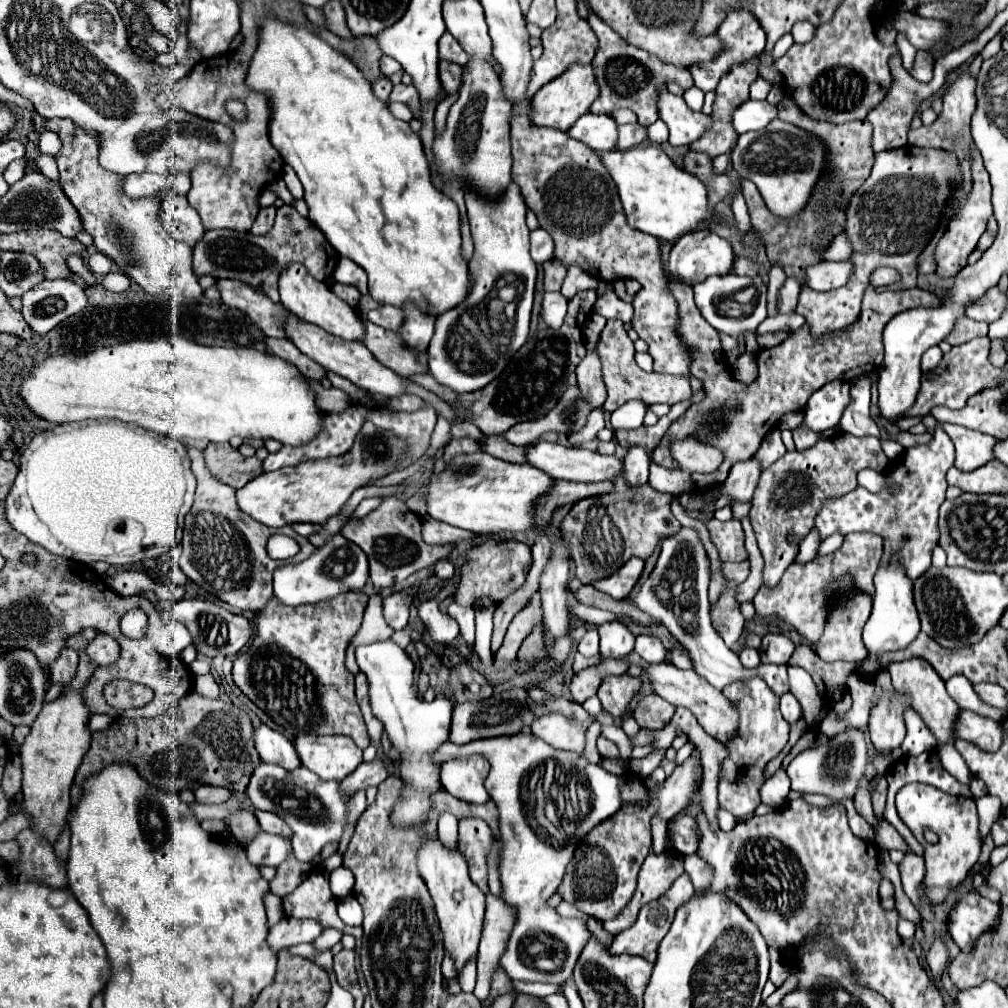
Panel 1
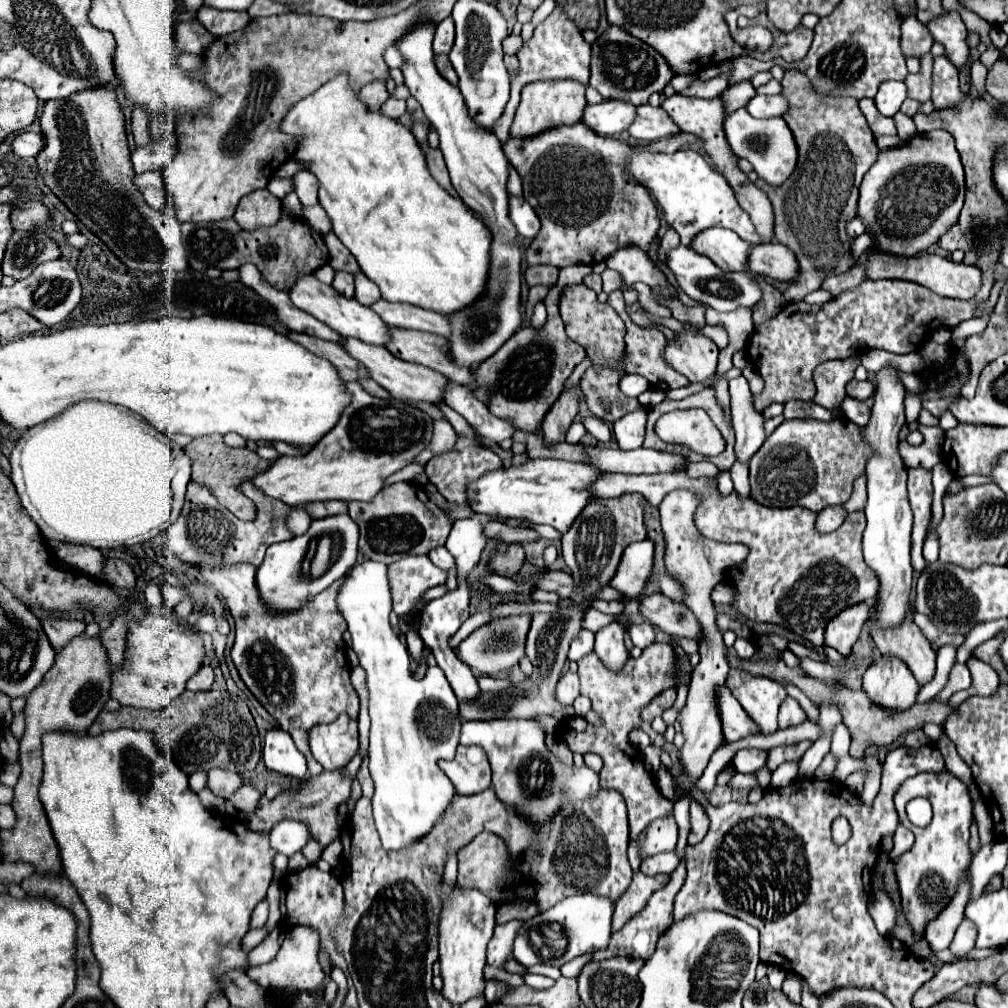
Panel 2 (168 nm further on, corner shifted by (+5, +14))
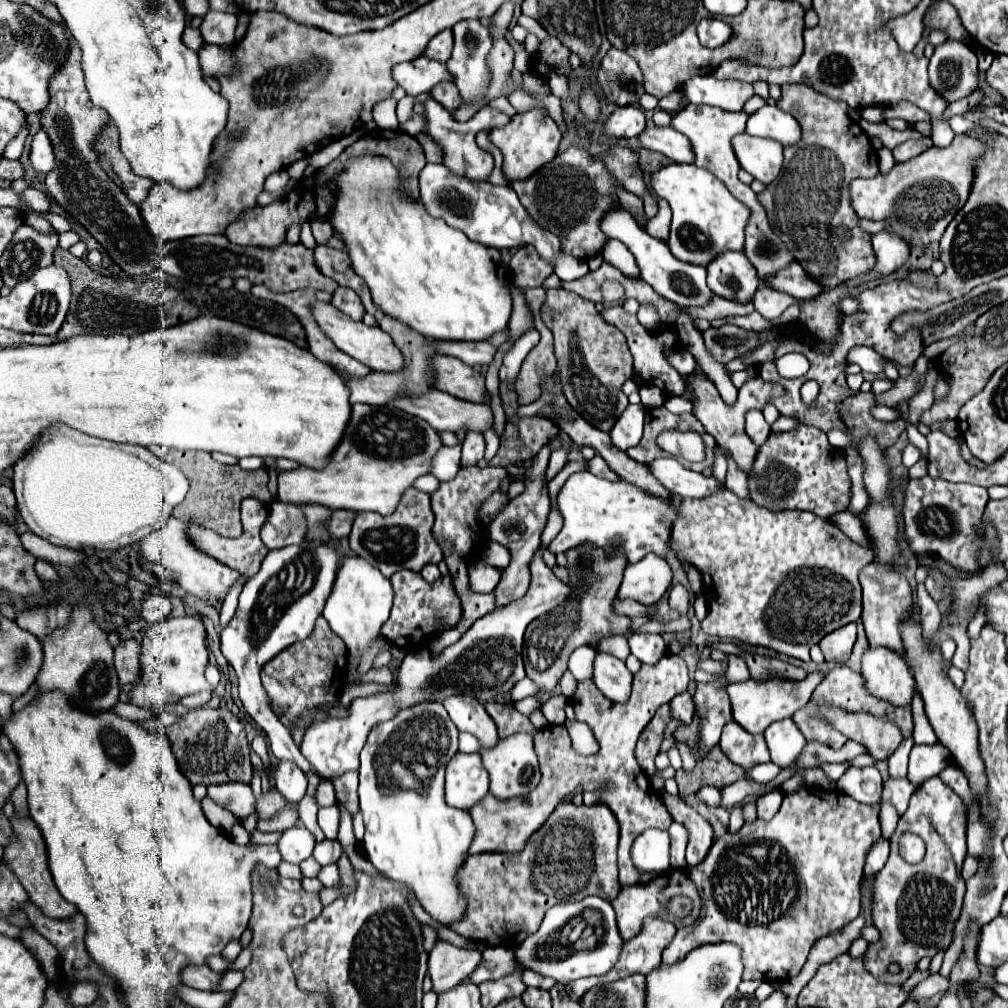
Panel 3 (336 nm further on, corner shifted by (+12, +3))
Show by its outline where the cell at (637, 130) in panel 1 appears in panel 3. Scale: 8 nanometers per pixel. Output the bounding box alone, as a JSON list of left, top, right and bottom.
[638,125,694,163]

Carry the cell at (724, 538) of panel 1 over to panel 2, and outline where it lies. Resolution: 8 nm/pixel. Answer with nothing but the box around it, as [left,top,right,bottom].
[591,472,877,646]

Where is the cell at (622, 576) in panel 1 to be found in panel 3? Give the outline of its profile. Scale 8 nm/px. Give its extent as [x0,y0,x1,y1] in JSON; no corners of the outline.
[618,553,672,607]

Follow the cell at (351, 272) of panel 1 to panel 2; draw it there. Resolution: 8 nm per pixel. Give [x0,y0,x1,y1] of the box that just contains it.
[355,272,381,306]

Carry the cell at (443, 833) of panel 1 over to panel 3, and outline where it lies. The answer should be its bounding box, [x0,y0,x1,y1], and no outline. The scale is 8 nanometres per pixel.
[428,939,482,993]

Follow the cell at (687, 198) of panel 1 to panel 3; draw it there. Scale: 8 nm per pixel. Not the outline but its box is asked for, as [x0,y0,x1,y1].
[650,163,750,265]

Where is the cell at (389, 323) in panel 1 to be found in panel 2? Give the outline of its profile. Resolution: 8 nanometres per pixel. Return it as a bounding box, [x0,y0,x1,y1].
[371,300,449,336]

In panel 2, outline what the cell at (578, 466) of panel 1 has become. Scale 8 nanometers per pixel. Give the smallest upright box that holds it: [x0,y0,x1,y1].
[585,446,689,474]

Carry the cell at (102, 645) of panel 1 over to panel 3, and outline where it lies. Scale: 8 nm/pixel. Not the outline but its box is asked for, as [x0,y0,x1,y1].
[114,639,140,685]

